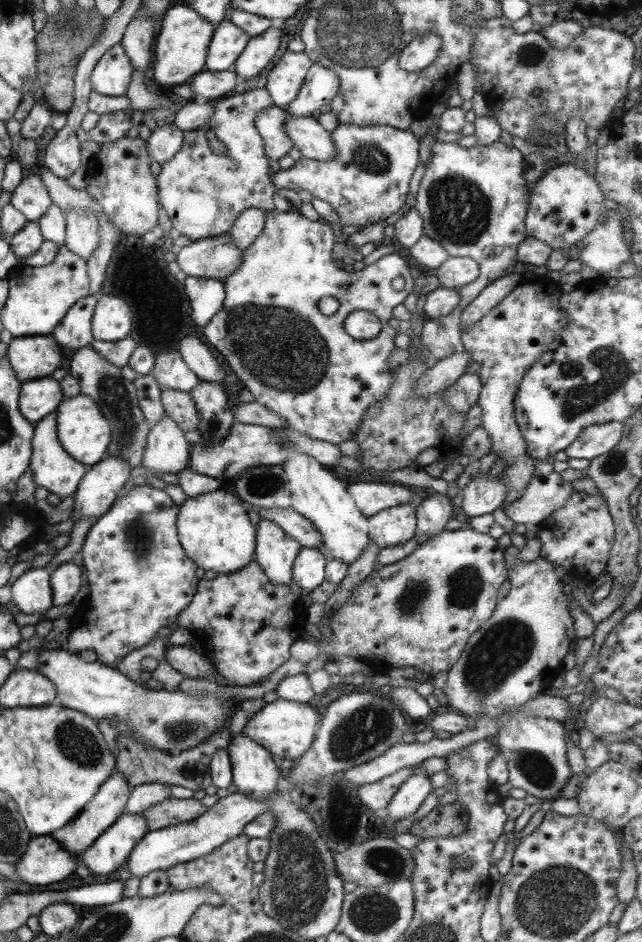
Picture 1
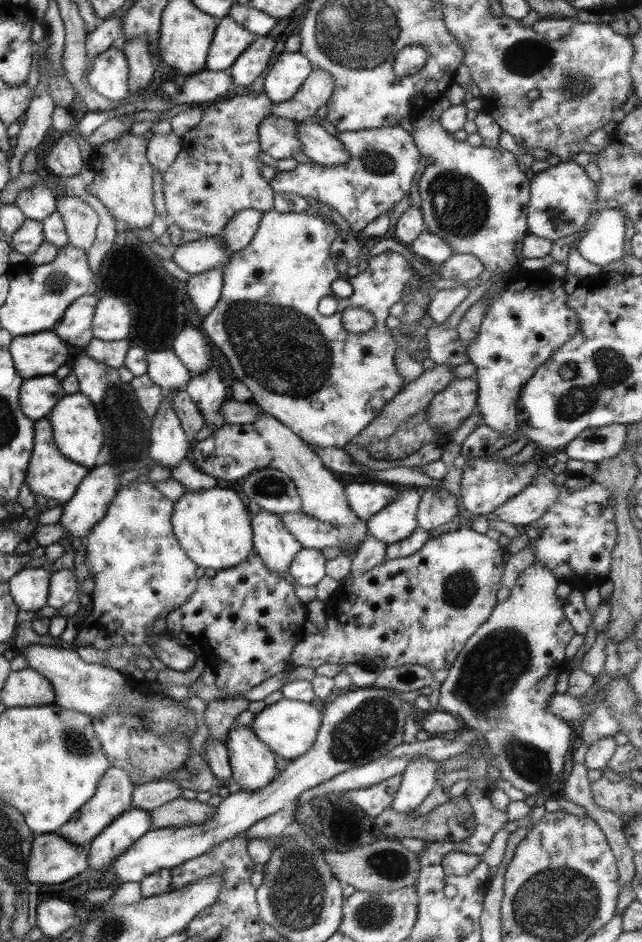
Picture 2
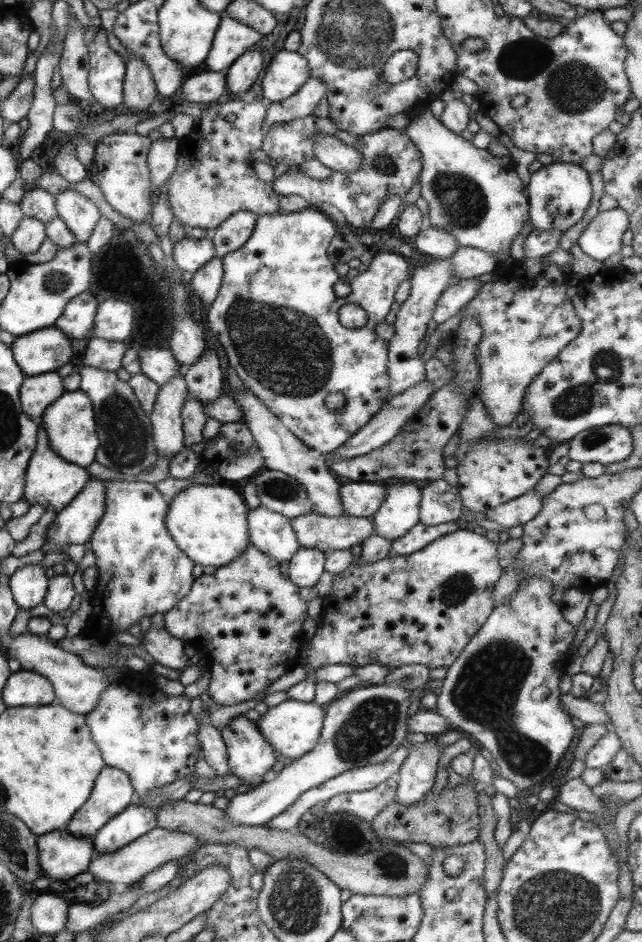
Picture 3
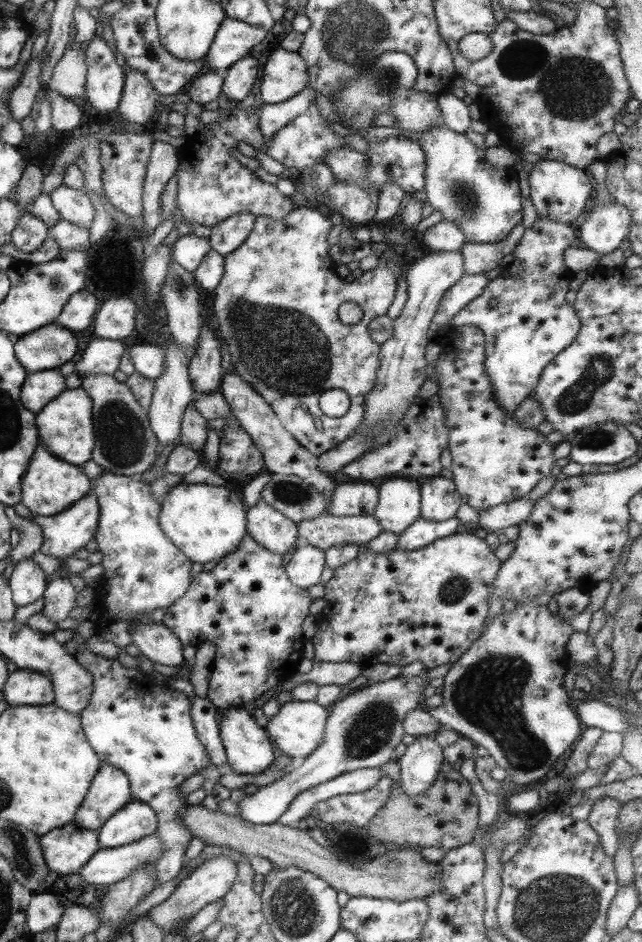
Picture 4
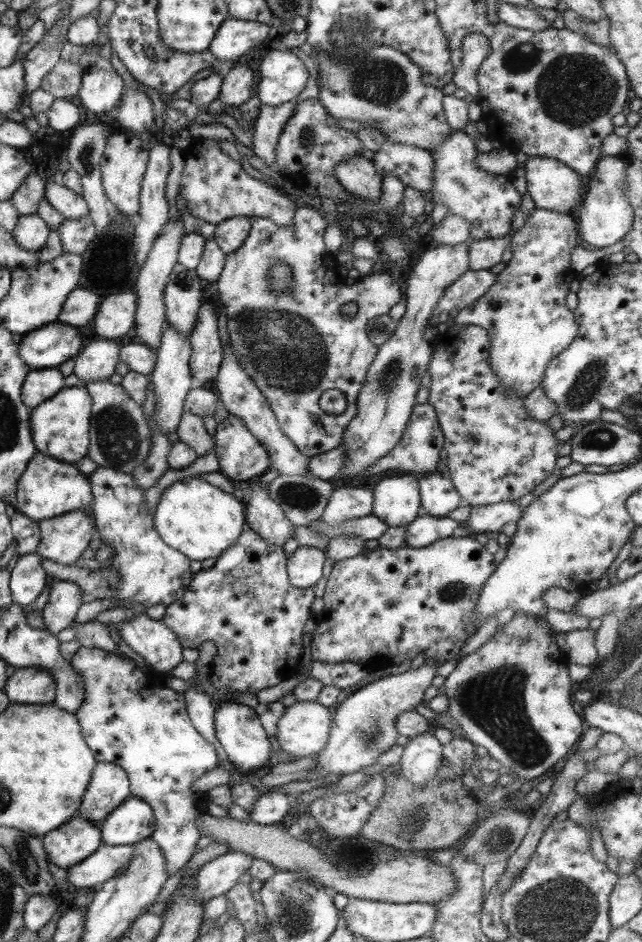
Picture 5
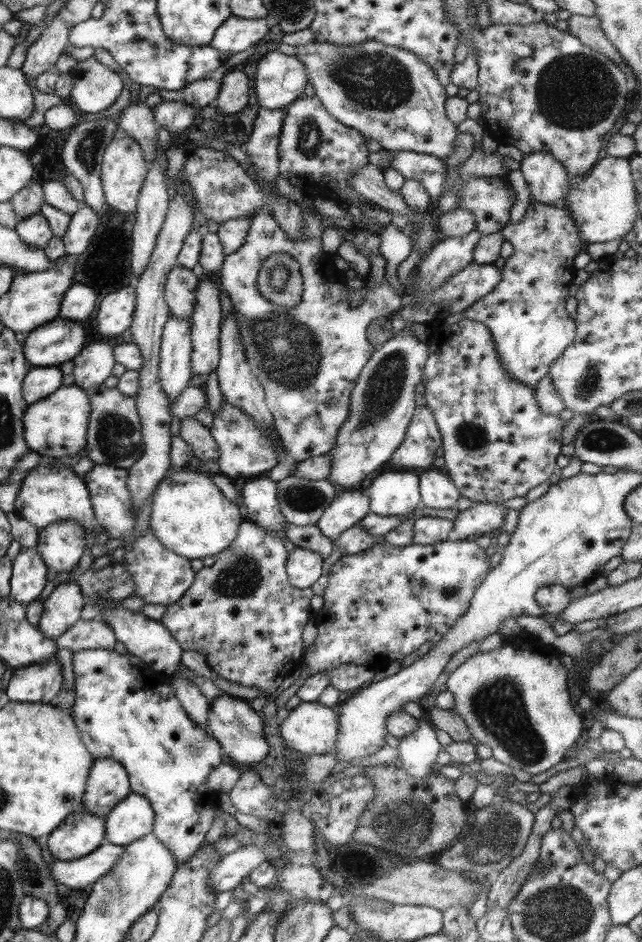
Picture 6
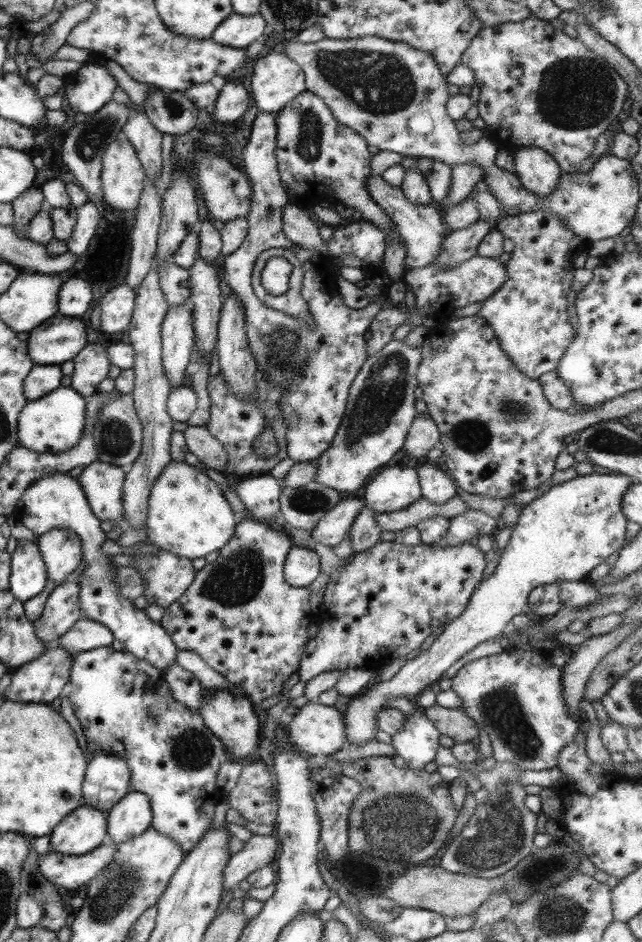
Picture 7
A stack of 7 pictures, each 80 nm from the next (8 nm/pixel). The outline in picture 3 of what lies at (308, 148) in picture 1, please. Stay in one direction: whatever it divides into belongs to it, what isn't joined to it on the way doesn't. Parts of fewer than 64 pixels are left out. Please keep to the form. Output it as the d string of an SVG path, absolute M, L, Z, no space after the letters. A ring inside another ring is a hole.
M320 132L313 137L313 158L332 172L345 175L355 173L361 167L361 156L355 148Z

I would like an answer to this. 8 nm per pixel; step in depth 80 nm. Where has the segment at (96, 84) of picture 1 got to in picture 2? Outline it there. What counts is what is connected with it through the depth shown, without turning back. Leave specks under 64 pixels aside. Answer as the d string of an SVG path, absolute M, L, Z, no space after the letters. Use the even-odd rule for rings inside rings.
M109 46L92 58L85 79L88 81L88 85L102 98L115 104L122 103L128 98L127 65L122 51Z

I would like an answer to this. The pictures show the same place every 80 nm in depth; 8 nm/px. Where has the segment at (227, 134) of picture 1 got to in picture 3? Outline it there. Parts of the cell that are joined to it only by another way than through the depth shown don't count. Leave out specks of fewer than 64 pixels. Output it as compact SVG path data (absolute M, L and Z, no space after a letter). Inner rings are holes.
M237 99L212 104L202 111L201 118L195 121L192 131L181 141L177 165L169 175L169 179L165 181L165 185L169 208L186 230L197 227L204 228L210 233L227 217L241 210L255 215L275 215L281 212L277 202L279 198L273 192L272 184L258 180L251 166L253 159L250 151L261 149L262 146L266 104L264 100L245 103Z

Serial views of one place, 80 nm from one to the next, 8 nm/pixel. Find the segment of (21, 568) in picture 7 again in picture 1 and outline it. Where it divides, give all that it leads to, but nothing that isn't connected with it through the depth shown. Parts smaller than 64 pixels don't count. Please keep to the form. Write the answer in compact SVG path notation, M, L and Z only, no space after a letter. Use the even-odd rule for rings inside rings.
M27 569L10 586L10 603L23 614L47 612L51 608L50 569Z

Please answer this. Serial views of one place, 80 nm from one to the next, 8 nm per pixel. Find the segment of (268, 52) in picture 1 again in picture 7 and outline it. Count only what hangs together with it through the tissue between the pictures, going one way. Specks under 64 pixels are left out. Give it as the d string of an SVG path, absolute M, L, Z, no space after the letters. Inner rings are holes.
M226 79L222 89L218 92L214 109L210 114L212 122L231 124L231 122L239 120L249 104L247 93L247 90L239 82L229 82Z

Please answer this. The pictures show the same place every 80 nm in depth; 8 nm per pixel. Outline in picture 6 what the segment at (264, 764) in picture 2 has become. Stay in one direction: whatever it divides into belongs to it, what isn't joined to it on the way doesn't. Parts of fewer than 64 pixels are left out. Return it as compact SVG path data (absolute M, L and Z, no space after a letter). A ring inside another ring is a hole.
M223 694L214 698L209 703L208 711L206 712L206 729L209 730L211 736L216 740L217 744L221 748L222 755L229 757L232 761L238 764L252 765L259 763L268 754L268 745L263 737L262 715L257 715L251 707L249 707L249 701L239 699L238 697L229 697L227 694Z

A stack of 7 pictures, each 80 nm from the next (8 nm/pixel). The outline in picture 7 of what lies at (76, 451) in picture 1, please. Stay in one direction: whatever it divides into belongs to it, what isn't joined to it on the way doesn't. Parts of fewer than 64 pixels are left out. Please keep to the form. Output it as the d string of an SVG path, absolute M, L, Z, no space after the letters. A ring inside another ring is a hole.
M70 385L57 387L37 400L27 401L16 420L18 444L36 453L55 454L69 450L82 435L86 399Z

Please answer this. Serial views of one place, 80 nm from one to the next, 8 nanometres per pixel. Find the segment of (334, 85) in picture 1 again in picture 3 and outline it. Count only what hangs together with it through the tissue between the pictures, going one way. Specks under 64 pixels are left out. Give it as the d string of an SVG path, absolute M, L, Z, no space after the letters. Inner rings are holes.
M310 76L301 88L285 100L267 103L263 119L264 131L273 124L289 122L293 119L311 115L319 99L325 94L325 87L318 78Z

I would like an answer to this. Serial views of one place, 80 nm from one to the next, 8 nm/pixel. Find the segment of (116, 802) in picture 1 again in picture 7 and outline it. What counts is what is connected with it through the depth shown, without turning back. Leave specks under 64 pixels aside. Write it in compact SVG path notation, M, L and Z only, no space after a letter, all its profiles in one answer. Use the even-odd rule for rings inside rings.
M94 750L90 755L80 788L83 804L106 814L128 791L130 770L112 753Z

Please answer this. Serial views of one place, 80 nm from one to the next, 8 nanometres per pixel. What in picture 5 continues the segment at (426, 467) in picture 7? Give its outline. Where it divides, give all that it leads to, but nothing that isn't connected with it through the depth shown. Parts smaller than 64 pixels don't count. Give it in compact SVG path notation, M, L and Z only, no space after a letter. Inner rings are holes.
M436 471L417 477L420 506L425 514L432 517L445 517L447 512L462 504L462 498L449 478Z

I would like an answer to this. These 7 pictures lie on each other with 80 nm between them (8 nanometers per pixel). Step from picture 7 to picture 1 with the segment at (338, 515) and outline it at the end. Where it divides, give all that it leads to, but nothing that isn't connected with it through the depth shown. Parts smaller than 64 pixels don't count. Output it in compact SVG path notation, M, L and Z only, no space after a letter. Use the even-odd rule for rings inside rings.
M358 480L346 486L348 495L354 500L355 506L363 516L377 514L384 508L413 503L416 505L422 500L422 493L405 489L401 484L389 484L369 480Z

